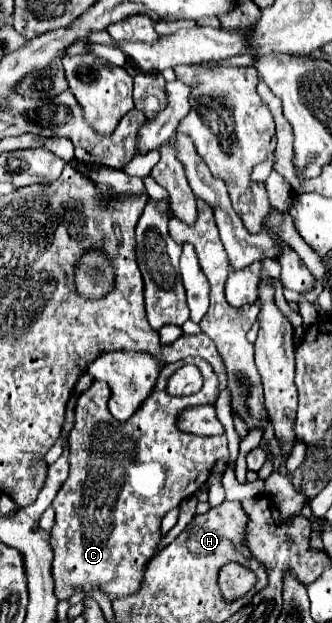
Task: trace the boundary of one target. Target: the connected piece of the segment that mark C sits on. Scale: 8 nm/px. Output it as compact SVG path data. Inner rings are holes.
M184 358L166 366L160 376L158 384L150 398L144 400L140 410L126 420L118 422L108 412L108 398L110 388L104 382L94 382L90 390L80 394L76 404L76 426L68 440L68 464L70 474L64 486L56 494L56 524L50 532L50 546L54 552L52 562L52 576L54 580L54 594L58 600L70 598L76 590L90 590L90 584L100 584L110 600L134 594L146 570L146 562L154 556L156 544L160 542L160 520L172 508L176 508L186 496L192 496L204 482L208 480L214 464L218 460L228 462L228 444L226 436L192 436L184 434L176 428L176 418L184 408L208 404L218 394L218 380L212 372L212 366L202 358ZM184 364L196 364L204 376L204 386L200 392L190 396L170 396L166 392L166 384L170 376ZM130 474L146 474L144 480L134 486L130 482Z

